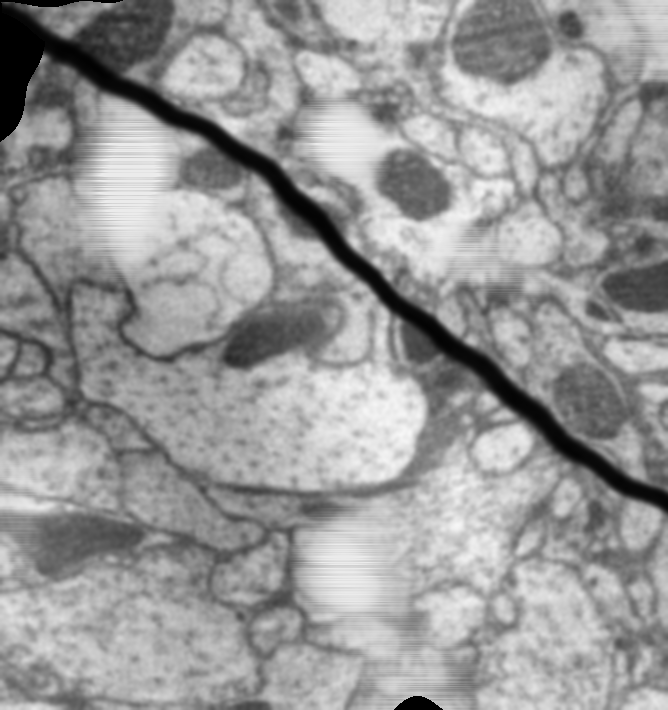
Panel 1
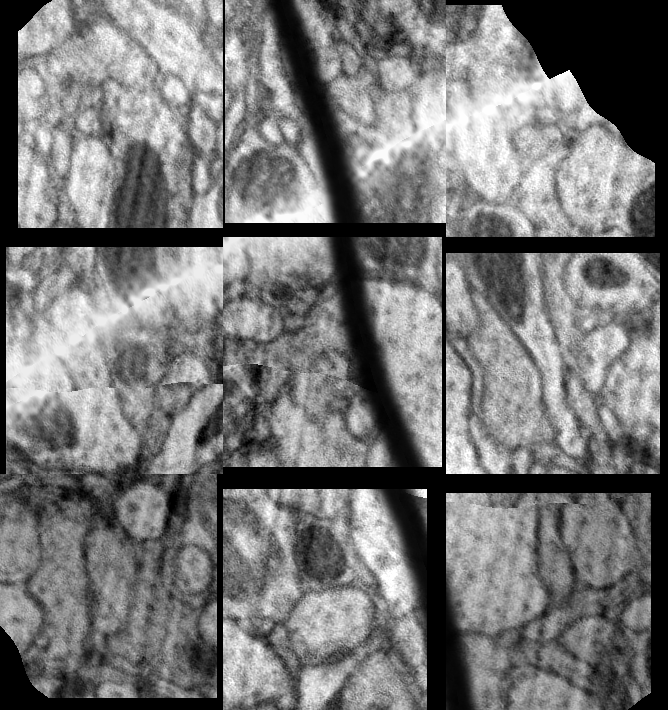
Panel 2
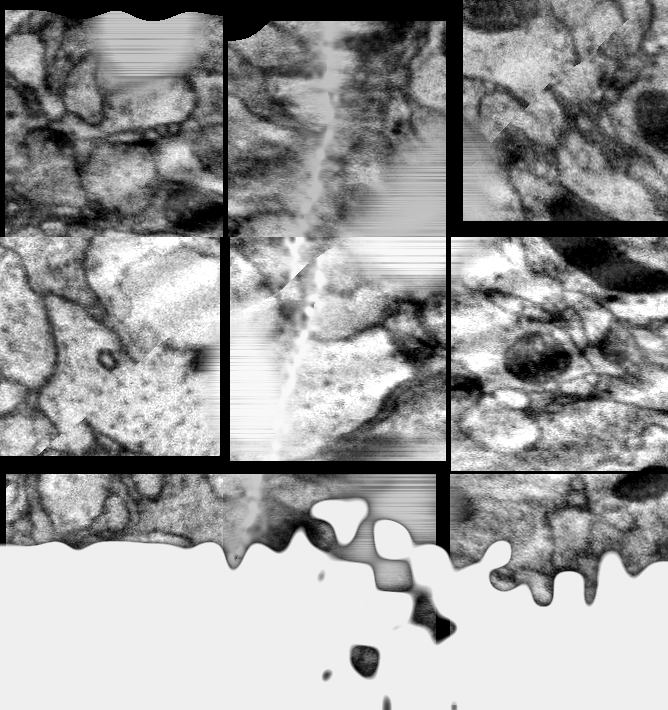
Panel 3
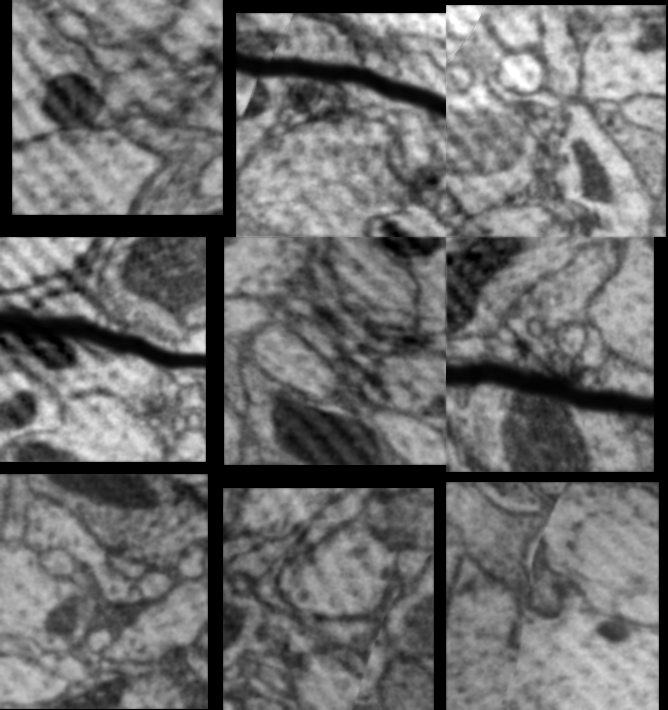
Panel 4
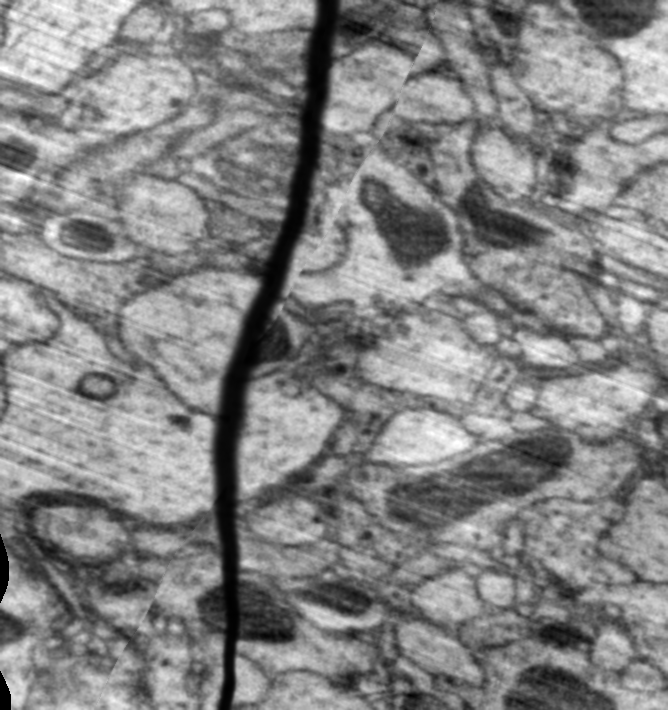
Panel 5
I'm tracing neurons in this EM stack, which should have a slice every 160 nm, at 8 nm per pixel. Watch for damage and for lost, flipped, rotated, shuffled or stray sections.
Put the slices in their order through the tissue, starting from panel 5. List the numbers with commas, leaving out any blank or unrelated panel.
5, 4, 2, 3, 1

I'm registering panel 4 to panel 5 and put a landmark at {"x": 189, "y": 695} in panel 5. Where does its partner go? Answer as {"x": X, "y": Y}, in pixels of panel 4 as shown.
{"x": 413, "y": 209}

